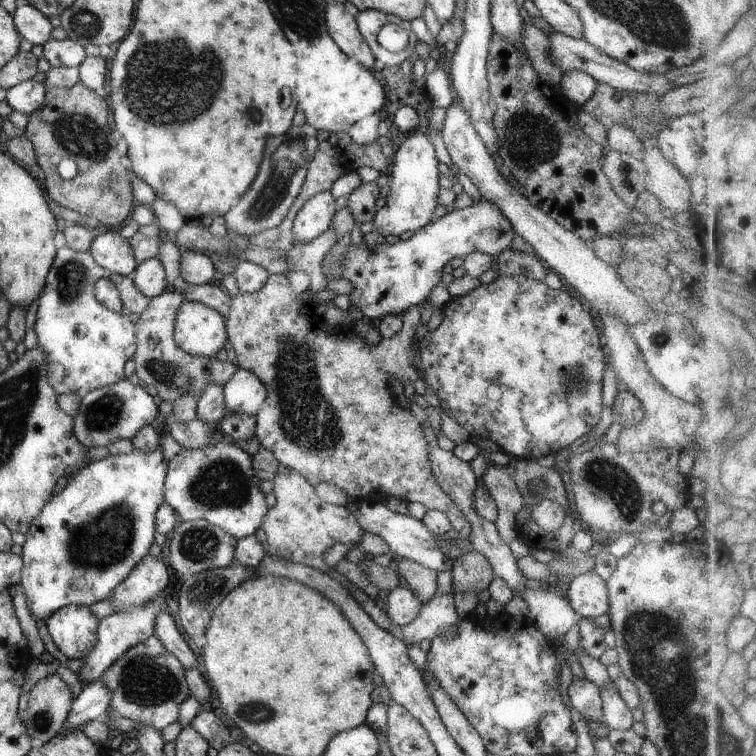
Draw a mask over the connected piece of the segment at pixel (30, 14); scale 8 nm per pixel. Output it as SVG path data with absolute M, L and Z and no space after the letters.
M30 3L20 6L13 12L13 21L21 38L28 40L34 46L38 44L43 46L48 42L54 30L50 19Z

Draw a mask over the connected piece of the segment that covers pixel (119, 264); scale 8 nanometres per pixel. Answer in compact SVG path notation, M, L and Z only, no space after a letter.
M108 228L107 232L95 233L89 251L96 264L108 269L112 275L126 277L138 264L129 239L122 237L117 229Z

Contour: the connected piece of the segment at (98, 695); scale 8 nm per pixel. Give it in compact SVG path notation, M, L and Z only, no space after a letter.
M99 680L91 681L73 700L60 734L66 736L74 731L82 731L87 722L108 714L110 697L110 691L105 688L104 683Z

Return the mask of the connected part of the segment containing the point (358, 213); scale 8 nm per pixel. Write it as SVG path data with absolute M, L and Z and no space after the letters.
M374 181L358 185L348 196L348 212L352 214L355 222L368 222L374 218L376 211L376 200L380 196L380 187Z

